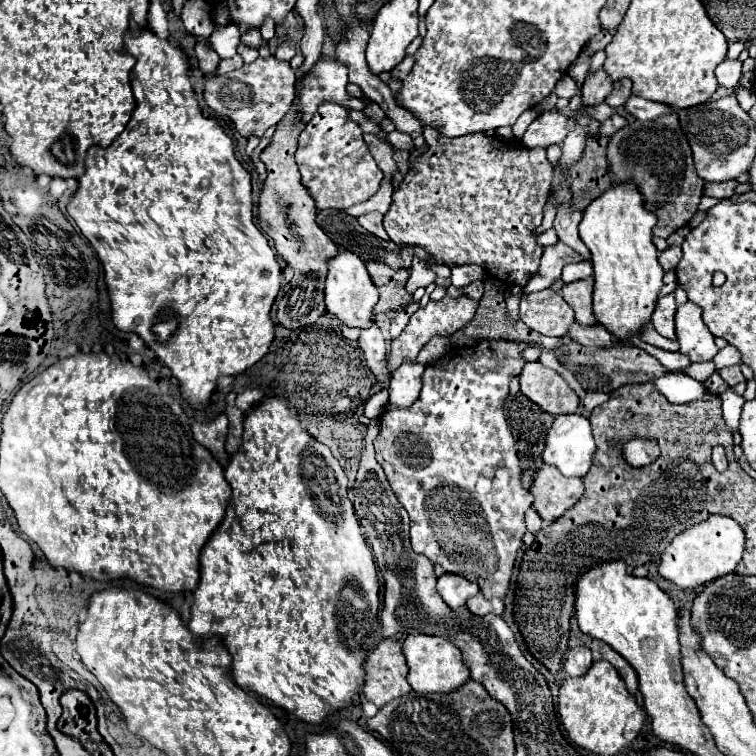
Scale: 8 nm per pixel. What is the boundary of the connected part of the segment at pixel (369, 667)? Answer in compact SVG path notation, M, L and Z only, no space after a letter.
M404 634L384 638L366 660L366 684L362 694L378 708L412 690L406 682L408 664L402 652L402 638Z

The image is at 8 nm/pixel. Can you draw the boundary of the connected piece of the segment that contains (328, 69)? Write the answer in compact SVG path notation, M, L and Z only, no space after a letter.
M322 54L320 60L314 64L314 68L296 82L294 106L298 108L302 122L308 122L324 100L336 100L344 108L354 108L354 110L366 108L366 100L352 98L346 92L348 84L346 72L348 72L346 64Z

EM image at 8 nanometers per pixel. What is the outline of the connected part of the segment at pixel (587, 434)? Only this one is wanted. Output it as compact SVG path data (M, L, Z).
M564 414L550 428L542 458L564 476L584 478L592 466L594 452L590 422L580 414Z

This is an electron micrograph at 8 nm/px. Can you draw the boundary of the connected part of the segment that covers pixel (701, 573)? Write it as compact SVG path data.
M710 516L708 520L680 532L668 544L668 548L662 552L658 574L684 590L694 590L696 586L702 586L706 582L712 582L720 576L734 572L736 564L742 558L742 552L744 552L744 530L738 524L734 524L732 518Z

